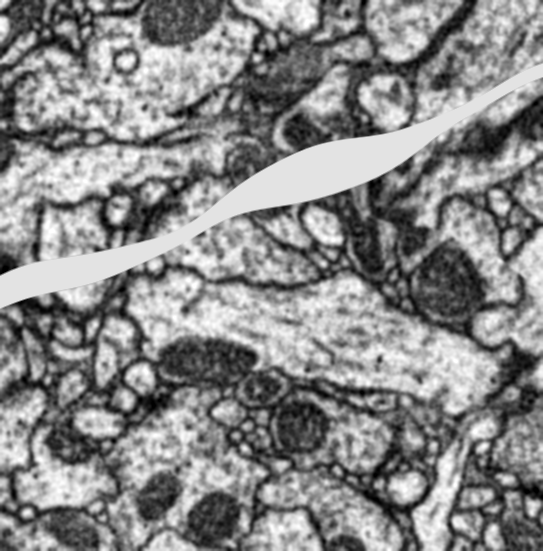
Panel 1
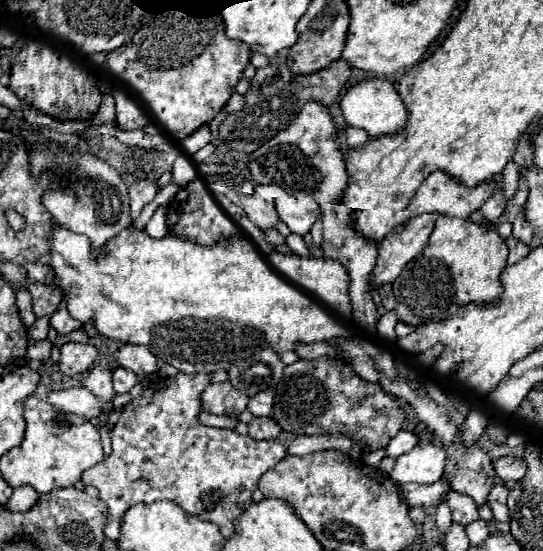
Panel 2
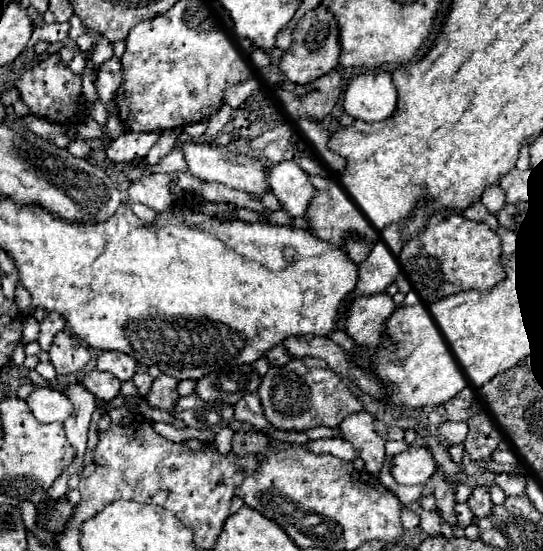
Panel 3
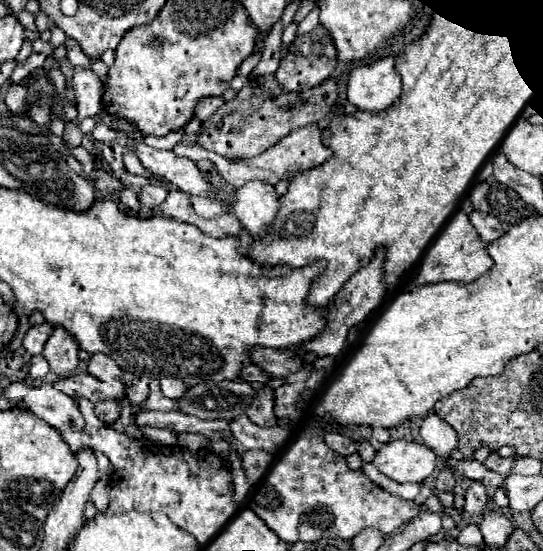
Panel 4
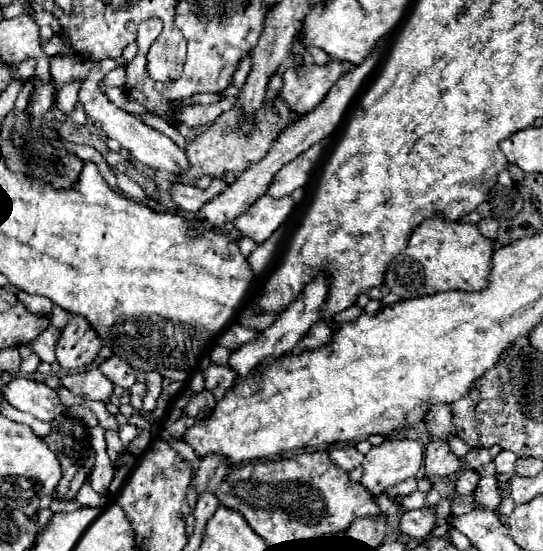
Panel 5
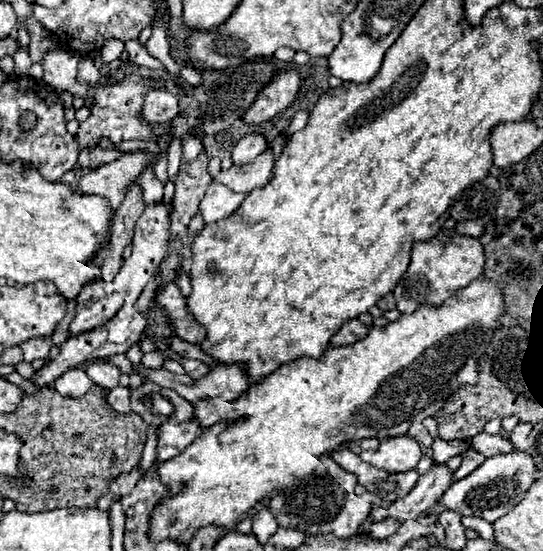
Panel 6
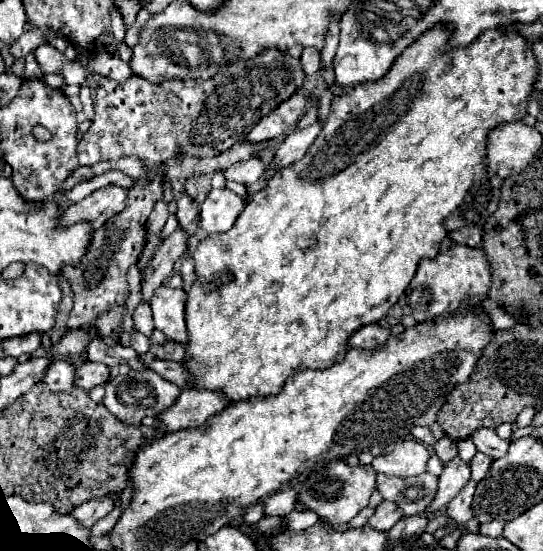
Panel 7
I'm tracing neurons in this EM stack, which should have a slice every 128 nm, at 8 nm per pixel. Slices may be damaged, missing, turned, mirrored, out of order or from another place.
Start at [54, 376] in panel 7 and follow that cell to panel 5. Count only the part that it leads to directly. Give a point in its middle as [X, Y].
[93, 386]

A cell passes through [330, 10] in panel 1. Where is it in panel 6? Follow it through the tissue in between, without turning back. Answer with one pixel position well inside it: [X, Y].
[279, 95]

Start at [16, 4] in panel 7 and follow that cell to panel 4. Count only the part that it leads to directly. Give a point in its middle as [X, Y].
[0, 42]

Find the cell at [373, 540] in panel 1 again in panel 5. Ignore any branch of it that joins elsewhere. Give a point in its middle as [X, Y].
[289, 501]

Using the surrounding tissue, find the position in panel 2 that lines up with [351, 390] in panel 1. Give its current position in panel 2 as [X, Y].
[362, 361]

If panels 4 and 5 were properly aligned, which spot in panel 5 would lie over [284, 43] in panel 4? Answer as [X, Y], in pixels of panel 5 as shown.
[299, 44]

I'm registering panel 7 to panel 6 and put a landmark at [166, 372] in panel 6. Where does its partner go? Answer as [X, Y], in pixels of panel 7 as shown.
[158, 365]

